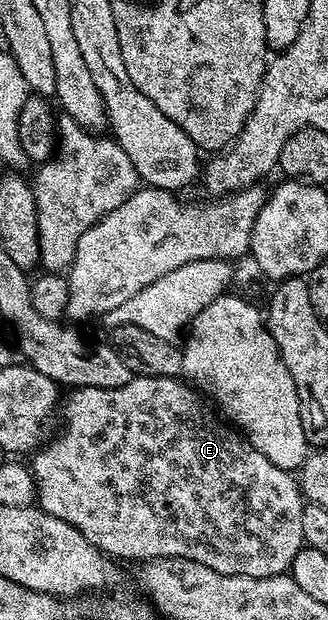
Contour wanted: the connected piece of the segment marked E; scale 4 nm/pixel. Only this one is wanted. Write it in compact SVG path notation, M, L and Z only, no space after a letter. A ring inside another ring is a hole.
M133 376L118 388L75 388L68 394L70 395L69 401L66 404L64 401L63 404L65 429L62 430L61 437L54 444L47 445L46 443L38 447L31 456L33 459L31 471L33 479L37 481L36 503L41 511L55 518L63 518L63 522L75 526L75 530L79 530L79 534L83 534L87 542L91 542L100 552L117 562L122 562L121 560L148 562L162 558L190 560L199 562L219 574L246 576L247 578L267 578L288 573L290 566L295 562L295 554L299 554L299 550L306 547L303 538L303 510L307 501L301 491L301 485L292 471L272 464L263 454L259 454L259 450L249 445L249 441L240 431L230 427L212 407L209 409L204 404L206 401L200 391L194 390L181 378Z

